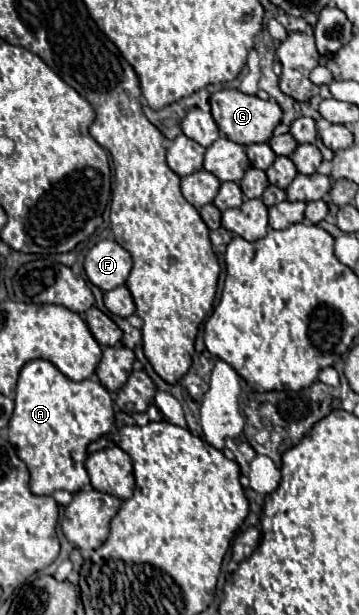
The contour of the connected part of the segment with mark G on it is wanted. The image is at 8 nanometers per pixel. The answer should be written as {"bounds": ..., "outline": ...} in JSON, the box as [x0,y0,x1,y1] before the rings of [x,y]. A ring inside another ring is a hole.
{"bounds":[209,90,281,146],"outline":[[[219,90],[215,94],[211,94],[209,98],[211,104],[211,114],[219,126],[219,130],[231,138],[237,144],[249,146],[255,142],[267,142],[275,130],[275,126],[281,122],[281,108],[277,102],[273,100],[261,100],[257,96],[249,96],[243,94],[239,90]]]}

